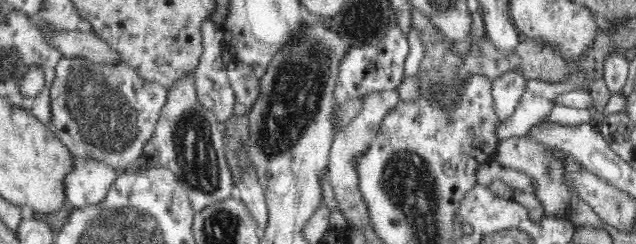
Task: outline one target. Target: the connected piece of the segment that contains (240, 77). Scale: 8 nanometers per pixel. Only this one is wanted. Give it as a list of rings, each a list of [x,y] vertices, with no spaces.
[[[230,61],[227,64],[227,77],[235,92],[235,99],[242,103],[247,111],[254,108],[253,104],[260,94],[260,83],[252,66]]]

